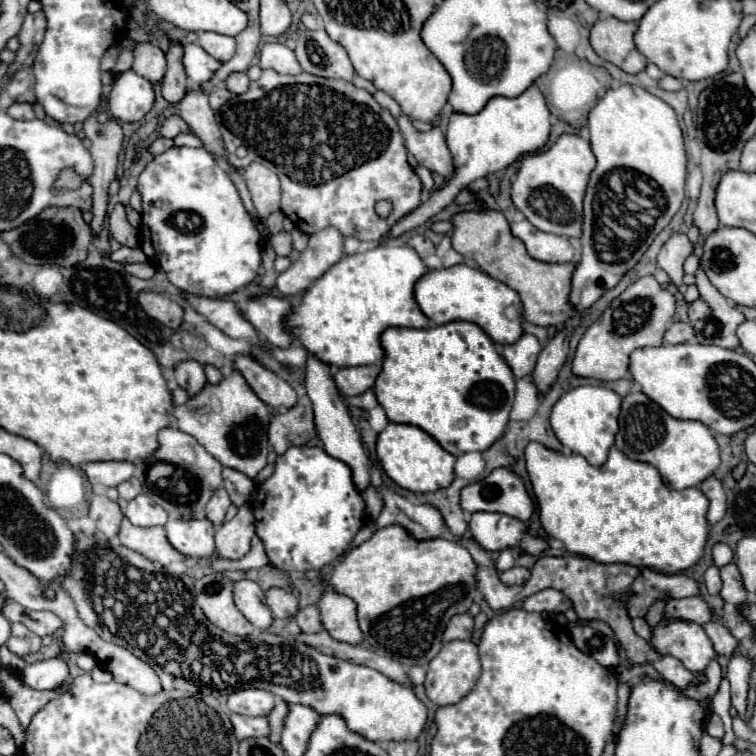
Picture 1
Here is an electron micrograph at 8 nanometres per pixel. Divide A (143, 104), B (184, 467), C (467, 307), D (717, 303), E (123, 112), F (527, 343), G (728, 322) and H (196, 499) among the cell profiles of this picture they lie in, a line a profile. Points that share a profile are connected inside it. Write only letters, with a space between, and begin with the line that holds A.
A E
B H
C
D G
F

